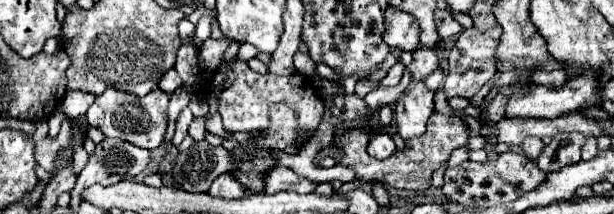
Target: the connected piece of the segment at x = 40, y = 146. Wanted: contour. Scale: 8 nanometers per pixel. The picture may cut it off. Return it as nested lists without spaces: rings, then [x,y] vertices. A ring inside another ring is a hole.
[[[69,116],[63,118],[61,130],[59,130],[59,136],[57,136],[57,138],[43,136],[39,121],[36,122],[36,130],[33,138],[35,140],[35,160],[37,160],[37,164],[39,164],[45,172],[51,172],[57,154],[59,154],[61,148],[71,140],[71,118],[69,118]]]

